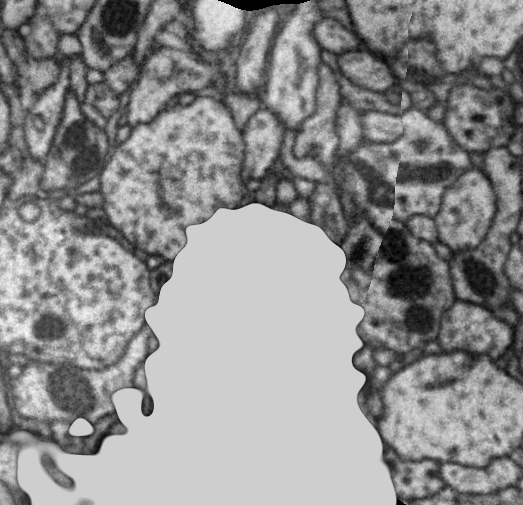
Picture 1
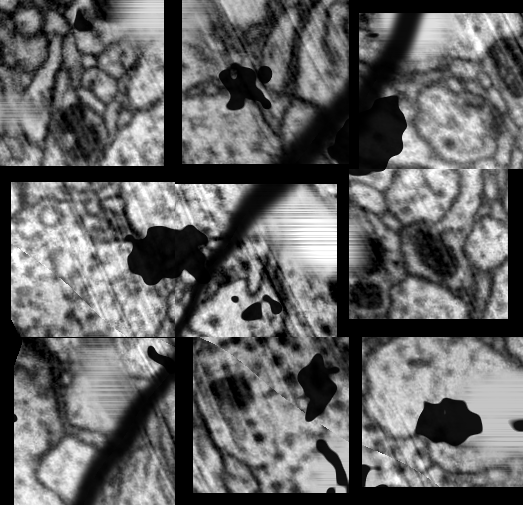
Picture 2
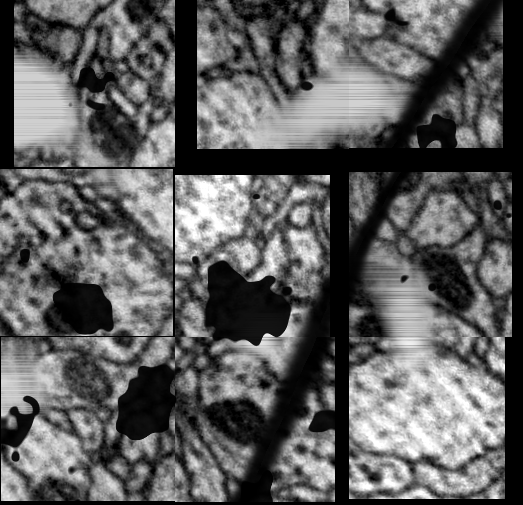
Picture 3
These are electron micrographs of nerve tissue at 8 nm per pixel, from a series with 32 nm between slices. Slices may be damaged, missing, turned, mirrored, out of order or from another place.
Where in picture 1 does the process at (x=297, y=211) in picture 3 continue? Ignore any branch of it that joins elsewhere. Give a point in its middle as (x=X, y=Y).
(x=287, y=194)

